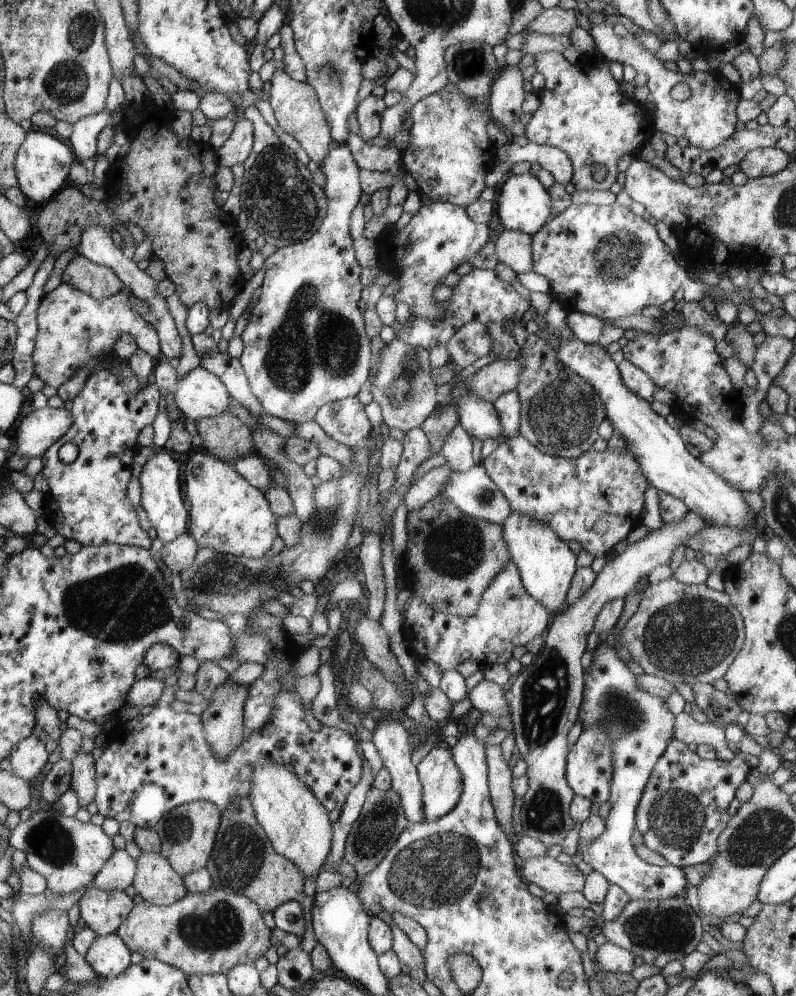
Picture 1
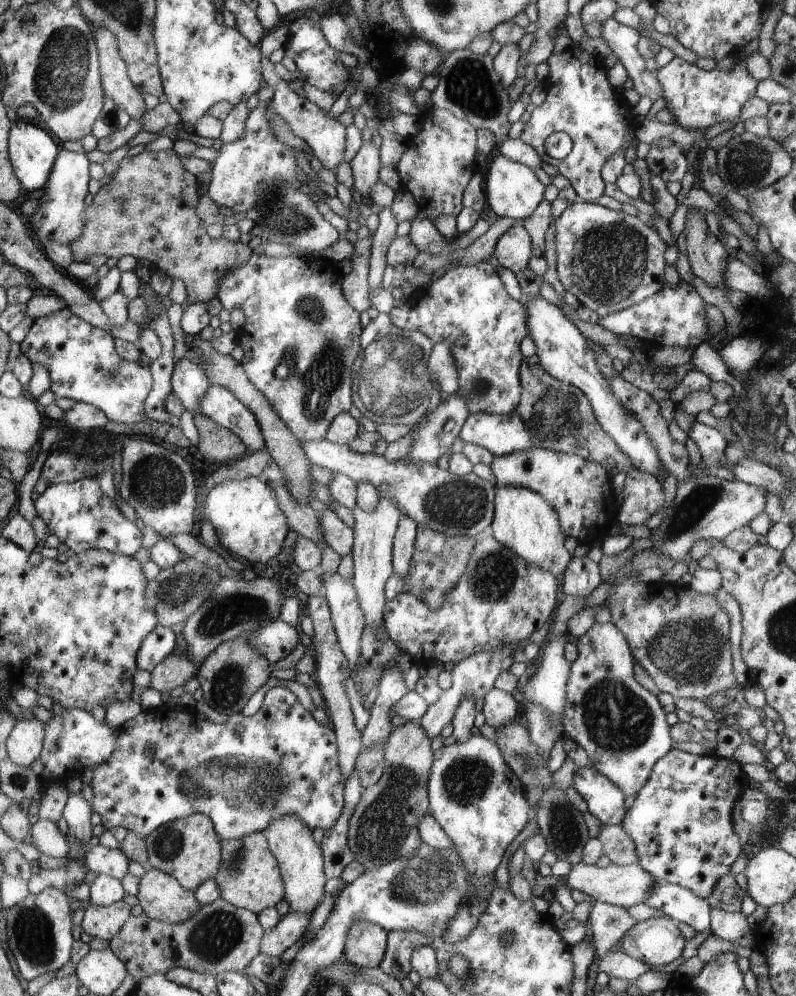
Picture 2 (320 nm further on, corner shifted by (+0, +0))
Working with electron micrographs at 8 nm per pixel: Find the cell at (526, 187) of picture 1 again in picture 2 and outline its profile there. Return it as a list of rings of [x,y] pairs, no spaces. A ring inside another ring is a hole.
[[[499,153],[490,162],[488,174],[484,178],[484,190],[488,206],[498,217],[523,221],[544,200],[545,186],[536,177],[534,170]]]

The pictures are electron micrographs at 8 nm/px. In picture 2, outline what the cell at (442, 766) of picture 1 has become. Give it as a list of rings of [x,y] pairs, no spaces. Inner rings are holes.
[[[472,735],[465,741],[443,745],[433,752],[433,757],[427,784],[429,812],[453,842],[469,880],[464,906],[447,922],[443,934],[447,943],[456,944],[476,928],[484,914],[496,882],[494,872],[505,849],[529,821],[532,807],[526,799],[526,790],[505,763],[494,740]]]

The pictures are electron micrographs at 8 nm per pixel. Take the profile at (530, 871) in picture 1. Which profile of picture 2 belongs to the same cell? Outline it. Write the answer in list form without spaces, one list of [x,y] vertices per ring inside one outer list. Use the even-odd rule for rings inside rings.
[[[582,862],[572,866],[567,874],[566,882],[571,889],[586,892],[594,901],[630,908],[642,904],[649,897],[655,885],[655,878],[646,872],[638,863],[633,865],[614,865],[612,862],[606,868],[587,865]]]

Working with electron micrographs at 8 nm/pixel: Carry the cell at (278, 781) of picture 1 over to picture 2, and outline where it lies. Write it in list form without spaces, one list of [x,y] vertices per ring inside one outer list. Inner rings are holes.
[[[282,815],[272,821],[263,833],[267,837],[268,846],[272,846],[271,853],[276,854],[276,858],[280,858],[279,870],[282,872],[286,887],[283,899],[288,902],[290,912],[312,916],[316,907],[323,901],[327,881],[323,867],[323,854],[312,837],[312,831],[300,818]]]

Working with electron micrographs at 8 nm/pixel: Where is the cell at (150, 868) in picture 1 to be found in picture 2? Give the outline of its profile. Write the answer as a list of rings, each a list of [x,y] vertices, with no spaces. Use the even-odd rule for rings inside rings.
[[[150,869],[139,881],[139,904],[150,918],[175,925],[194,917],[202,908],[195,891],[189,891],[172,875]]]

